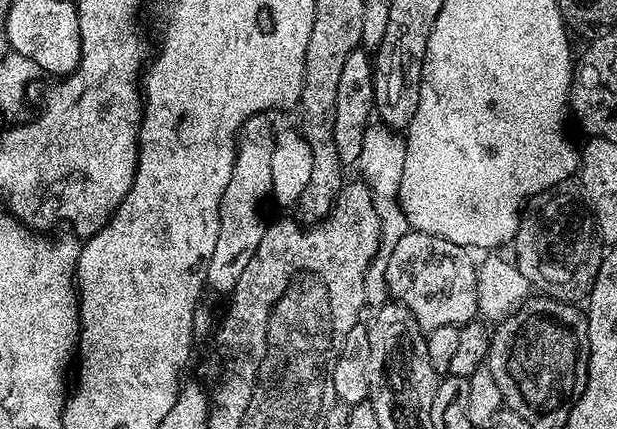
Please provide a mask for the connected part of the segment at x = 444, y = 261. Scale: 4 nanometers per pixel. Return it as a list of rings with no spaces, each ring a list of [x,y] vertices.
[[[409,231],[405,235],[401,235],[401,239],[397,239],[395,245],[390,246],[389,252],[391,253],[385,260],[383,265],[383,274],[387,280],[387,292],[398,304],[406,307],[406,309],[411,312],[413,319],[419,325],[420,330],[430,331],[436,329],[437,327],[445,327],[446,325],[465,325],[469,321],[476,320],[479,308],[477,307],[477,275],[479,274],[476,262],[473,260],[471,262],[472,254],[468,252],[464,246],[454,245],[449,243],[449,239],[441,239],[437,235],[429,235],[428,233],[417,233],[414,231]]]

